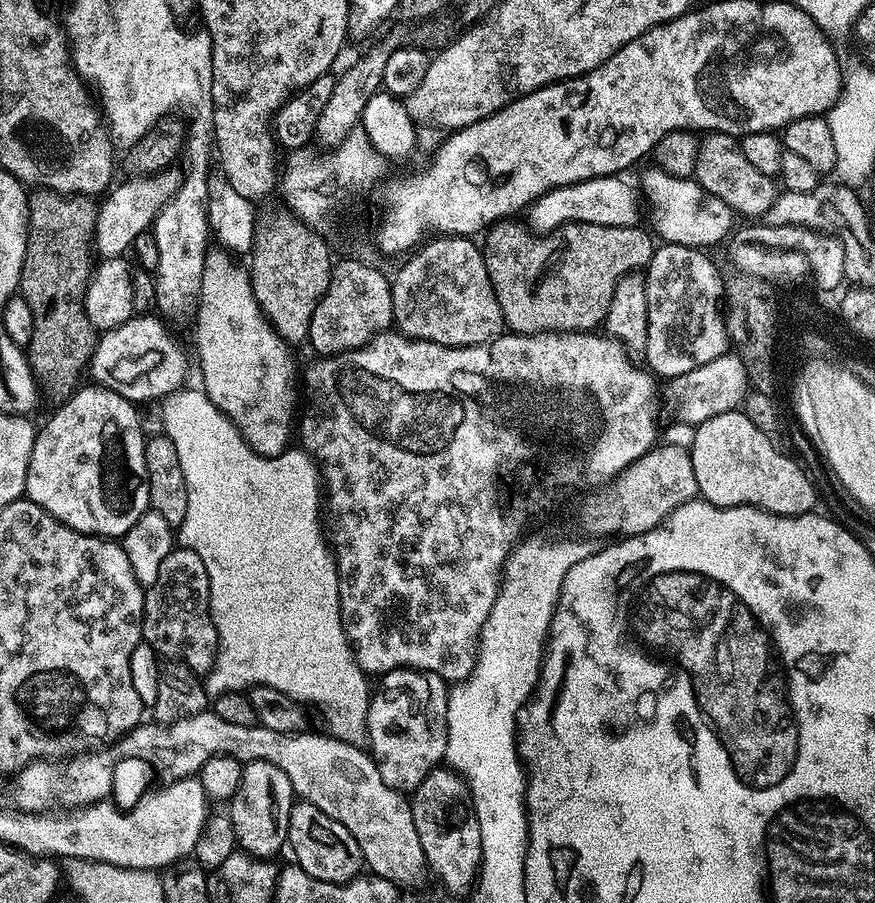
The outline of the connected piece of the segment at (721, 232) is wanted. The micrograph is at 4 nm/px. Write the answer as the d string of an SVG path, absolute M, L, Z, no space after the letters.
M651 166L640 176L640 184L638 183L638 192L642 197L643 203L648 203L648 220L652 223L651 231L655 233L665 244L681 244L687 248L698 248L708 250L711 244L716 244L720 239L727 237L733 231L734 213L731 208L726 206L726 202L722 202L718 198L709 196L701 184L696 183L692 178L674 178L670 174L666 174L658 166Z

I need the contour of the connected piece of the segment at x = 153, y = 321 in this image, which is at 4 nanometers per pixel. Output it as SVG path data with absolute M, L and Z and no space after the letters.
M136 314L132 319L127 320L119 328L105 332L96 341L96 348L92 351L90 361L90 373L97 385L102 388L109 388L118 394L129 398L137 398L144 392L148 384L148 396L152 400L159 401L176 392L185 382L184 375L188 372L188 356L180 349L180 344L168 333L168 328L163 324L165 321L159 315Z

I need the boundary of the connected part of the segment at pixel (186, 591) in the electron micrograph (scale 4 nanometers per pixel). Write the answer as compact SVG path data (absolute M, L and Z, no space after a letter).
M173 547L158 569L158 578L144 594L143 643L149 644L165 661L177 660L196 678L207 677L216 664L218 641L210 615L210 590L202 558L189 548Z

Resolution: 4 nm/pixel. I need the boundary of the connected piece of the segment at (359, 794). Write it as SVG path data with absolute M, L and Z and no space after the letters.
M205 710L169 726L141 723L121 737L116 747L121 758L137 756L149 763L155 775L164 782L196 776L211 756L232 756L241 762L268 760L290 778L293 793L301 801L318 806L322 814L342 822L342 826L354 834L354 842L358 842L371 875L403 886L414 883L426 872L422 842L418 842L412 805L405 793L390 790L390 786L382 782L382 774L378 774L376 763L367 751L342 742L336 736L319 736L303 730L279 732L257 723L233 726L218 718L216 712Z

